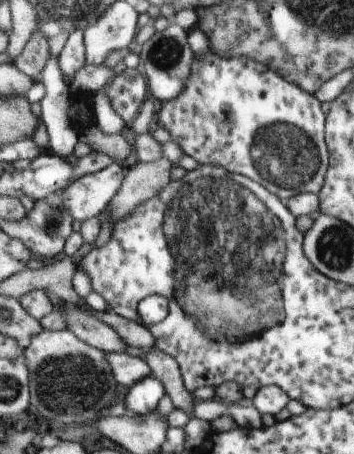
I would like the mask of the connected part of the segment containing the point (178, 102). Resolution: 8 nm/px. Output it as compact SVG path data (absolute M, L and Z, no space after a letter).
M197 24L186 32L192 52L190 73L186 85L174 99L157 103L158 127L168 131L171 141L198 165L218 165L226 171L247 177L262 185L266 191L271 191L285 205L293 194L318 194L323 187L324 171L328 169L327 147L322 141L324 113L318 107L320 101L312 93L288 83L264 64L240 56L222 59L214 55L208 35L204 35Z

